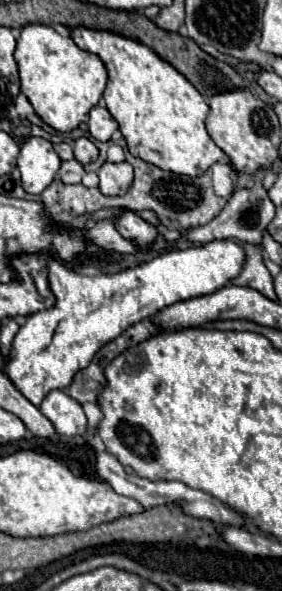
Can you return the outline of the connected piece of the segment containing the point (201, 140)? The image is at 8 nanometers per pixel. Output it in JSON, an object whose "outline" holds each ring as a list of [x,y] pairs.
{"outline":[[[89,27],[69,29],[73,41],[105,63],[109,81],[103,93],[109,113],[119,123],[131,155],[153,161],[159,169],[177,175],[203,175],[213,163],[229,163],[227,155],[213,143],[205,129],[209,105],[203,95],[151,47],[123,37],[113,31],[97,31]]]}

